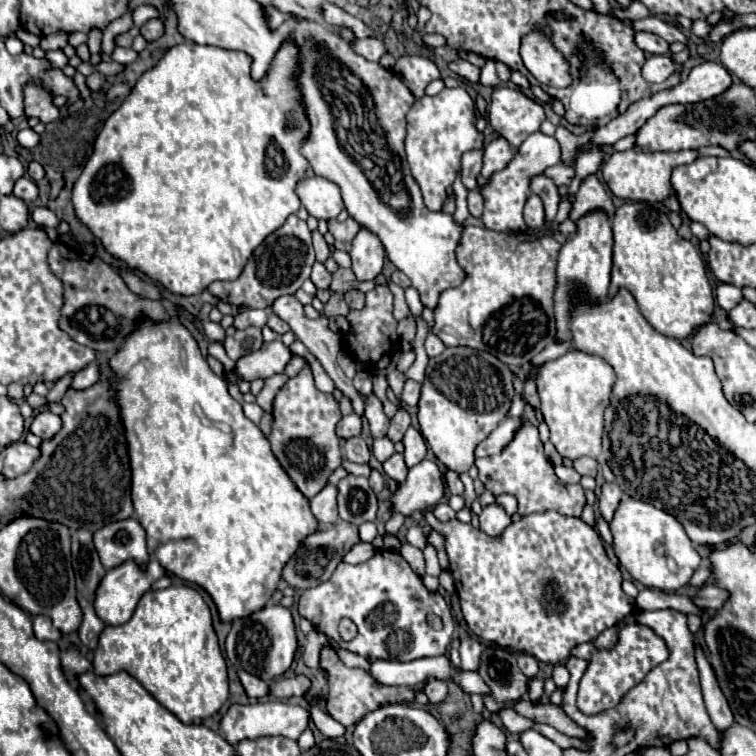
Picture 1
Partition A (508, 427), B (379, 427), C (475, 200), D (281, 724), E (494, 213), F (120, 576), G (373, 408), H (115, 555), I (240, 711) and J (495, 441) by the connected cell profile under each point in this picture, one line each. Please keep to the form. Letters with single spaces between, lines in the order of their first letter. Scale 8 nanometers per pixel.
A J
B G
C
D I
E
F
H

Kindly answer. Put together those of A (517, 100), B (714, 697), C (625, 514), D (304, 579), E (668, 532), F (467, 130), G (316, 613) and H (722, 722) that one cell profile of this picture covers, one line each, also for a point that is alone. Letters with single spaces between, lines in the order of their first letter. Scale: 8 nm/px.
A
B H
C E
D
F
G

